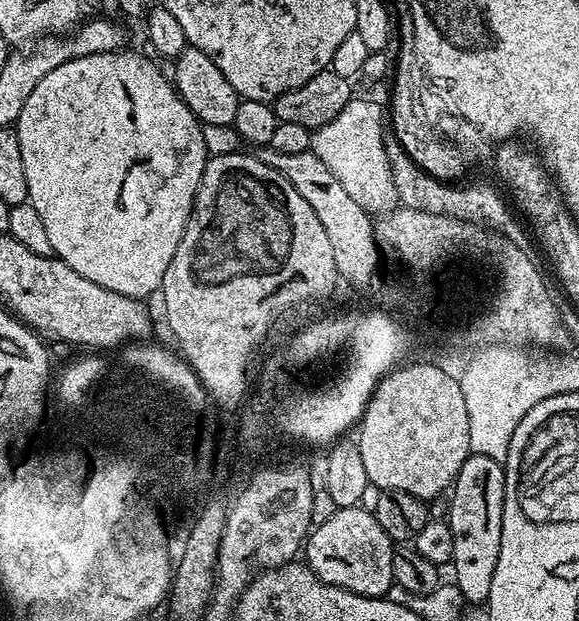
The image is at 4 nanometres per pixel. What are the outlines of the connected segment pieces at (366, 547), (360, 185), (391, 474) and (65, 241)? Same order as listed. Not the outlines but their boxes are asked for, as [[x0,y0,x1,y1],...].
[[302,506,394,598],[311,98,398,214],[358,362,472,502],[15,50,210,298]]

